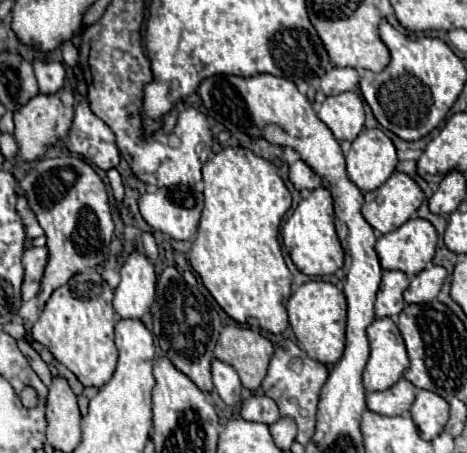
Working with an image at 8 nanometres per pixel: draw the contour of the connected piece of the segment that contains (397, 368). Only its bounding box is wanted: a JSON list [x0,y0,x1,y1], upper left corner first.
[363,317,409,391]

